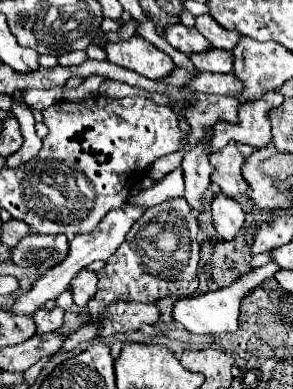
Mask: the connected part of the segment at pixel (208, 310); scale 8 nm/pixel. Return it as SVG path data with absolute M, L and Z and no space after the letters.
M271 261L263 267L257 267L245 275L241 275L241 279L237 279L235 283L231 283L229 287L217 289L217 291L209 291L197 297L185 297L175 301L173 305L173 319L177 323L181 323L187 331L191 333L199 333L199 335L219 335L219 333L229 333L237 329L237 317L239 317L239 303L245 297L245 293L249 293L251 289L255 289L259 283L263 283L265 279L271 279L277 273L277 265Z

